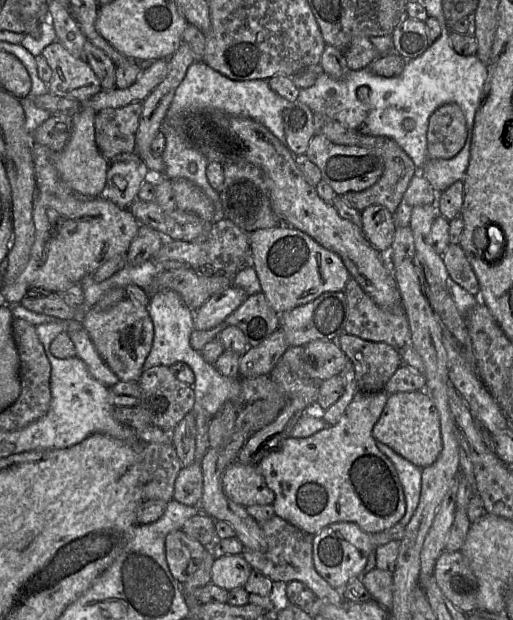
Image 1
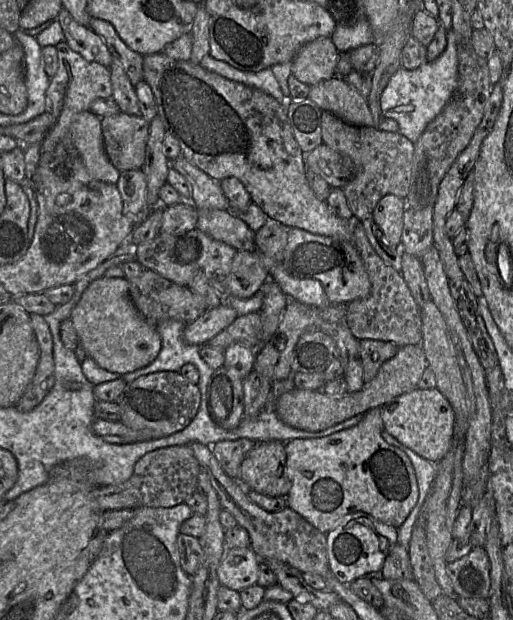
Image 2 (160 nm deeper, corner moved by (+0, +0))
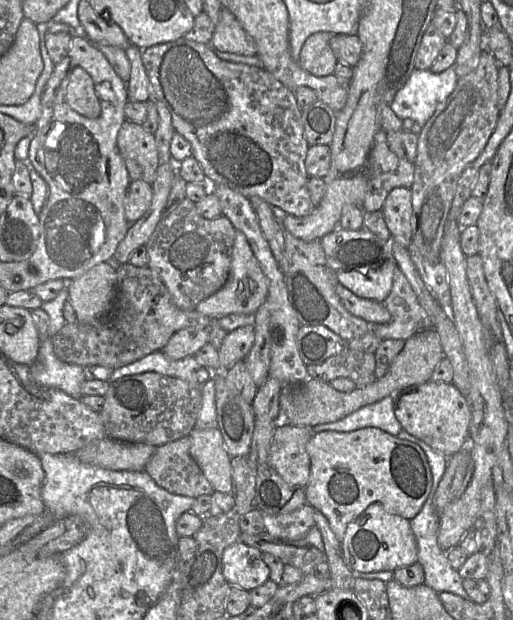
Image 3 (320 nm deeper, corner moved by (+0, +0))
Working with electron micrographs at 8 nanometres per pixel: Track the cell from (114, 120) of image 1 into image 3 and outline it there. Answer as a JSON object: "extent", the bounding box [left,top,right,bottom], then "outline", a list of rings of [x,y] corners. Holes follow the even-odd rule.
{"extent":[117,119,159,185],"outline":[[[126,119],[118,132],[117,147],[131,181],[143,180],[151,185],[159,165],[154,135],[142,125]]]}

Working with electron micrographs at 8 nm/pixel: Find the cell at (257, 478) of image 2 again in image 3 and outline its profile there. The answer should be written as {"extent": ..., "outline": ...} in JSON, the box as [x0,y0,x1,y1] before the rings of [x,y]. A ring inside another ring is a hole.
{"extent":[267,424,315,487],"outline":[[[285,424],[276,426],[267,464],[293,487],[305,487],[310,475],[306,445],[315,433],[312,426]]]}

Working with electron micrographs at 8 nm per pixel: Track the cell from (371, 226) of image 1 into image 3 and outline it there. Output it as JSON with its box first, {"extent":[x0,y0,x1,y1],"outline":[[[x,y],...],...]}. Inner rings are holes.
{"extent":[381,187,412,248],"outline":[[[397,187],[387,195],[381,209],[392,239],[408,248],[412,241],[412,193],[410,188]]]}

